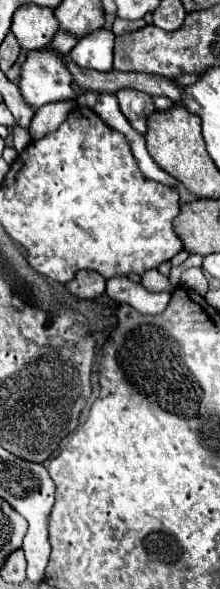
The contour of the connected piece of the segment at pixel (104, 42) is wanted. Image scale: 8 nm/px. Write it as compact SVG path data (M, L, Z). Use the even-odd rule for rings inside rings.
M99 29L97 33L91 33L83 37L69 53L69 57L79 65L87 69L97 71L111 71L113 69L113 43L115 35L107 29Z

